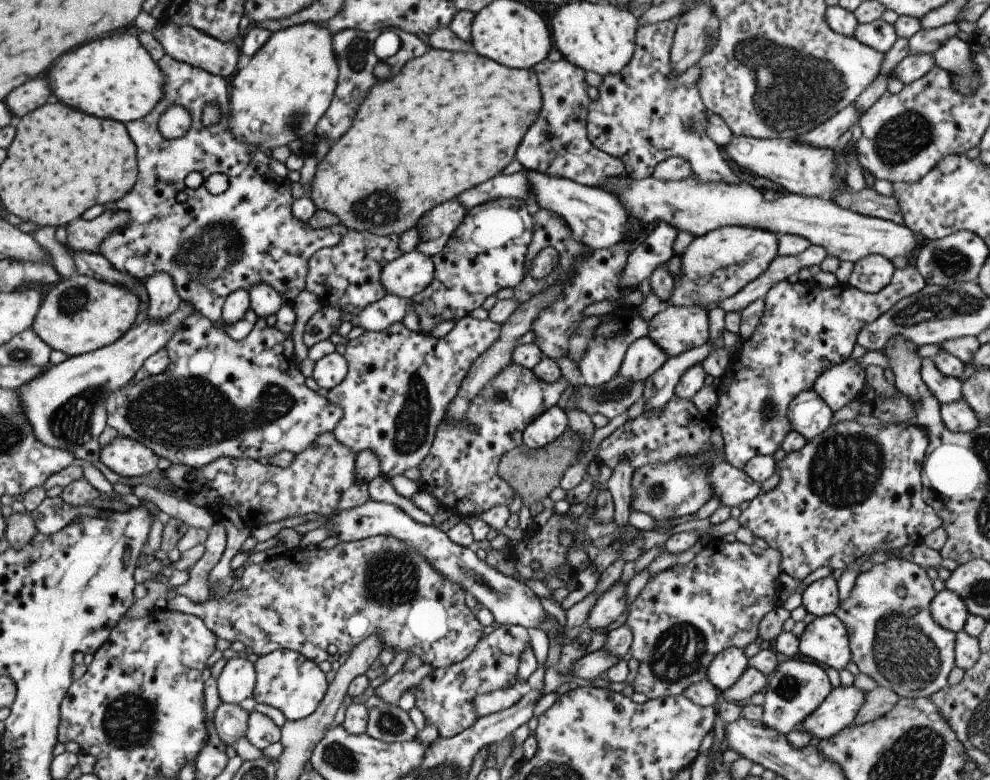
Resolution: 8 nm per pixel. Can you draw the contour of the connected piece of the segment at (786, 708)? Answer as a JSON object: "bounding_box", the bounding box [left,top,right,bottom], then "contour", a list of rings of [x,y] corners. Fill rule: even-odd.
{"bounding_box":[760,656,832,735],"contour":[[[798,656],[785,658],[783,662],[779,662],[775,670],[766,679],[760,721],[784,735],[793,727],[799,726],[804,718],[809,716],[818,704],[821,704],[826,694],[832,689],[827,674],[822,668],[816,663],[802,660]]]}

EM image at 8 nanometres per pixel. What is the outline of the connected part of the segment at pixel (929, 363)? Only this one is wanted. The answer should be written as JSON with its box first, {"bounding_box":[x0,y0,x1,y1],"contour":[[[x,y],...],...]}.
{"bounding_box":[919,357,963,405],"contour":[[[929,357],[921,358],[919,374],[929,392],[937,399],[940,405],[963,399],[961,382],[953,377],[944,377],[935,368],[933,361]]]}

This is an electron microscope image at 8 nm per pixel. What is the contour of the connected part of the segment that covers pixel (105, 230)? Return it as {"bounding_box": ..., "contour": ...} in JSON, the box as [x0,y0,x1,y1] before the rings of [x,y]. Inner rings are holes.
{"bounding_box":[64,211,129,253],"contour":[[[105,211],[88,221],[78,217],[66,226],[64,246],[71,251],[99,253],[98,246],[103,239],[111,231],[124,229],[129,219],[125,211]]]}

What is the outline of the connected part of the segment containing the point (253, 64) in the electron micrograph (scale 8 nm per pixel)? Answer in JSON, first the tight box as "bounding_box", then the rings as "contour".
{"bounding_box":[228,21,338,156],"contour":[[[311,21],[280,28],[270,34],[244,68],[237,70],[229,80],[228,93],[228,127],[237,140],[251,143],[252,147],[269,156],[275,146],[300,140],[315,128],[316,122],[330,105],[336,87],[338,68],[331,44],[332,36],[323,24]]]}

